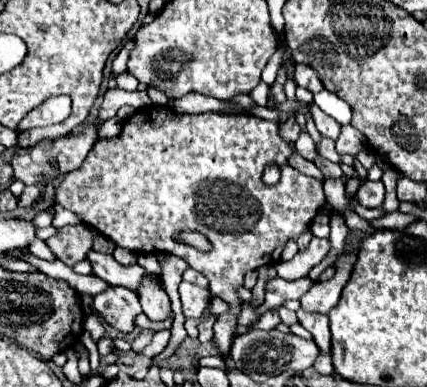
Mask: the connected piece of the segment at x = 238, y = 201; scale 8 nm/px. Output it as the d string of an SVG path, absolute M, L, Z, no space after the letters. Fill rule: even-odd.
M153 105L151 109L137 109L135 115L125 119L121 135L97 141L85 163L77 171L65 175L57 189L55 203L77 213L87 225L99 229L101 235L119 247L125 247L133 253L173 253L185 259L189 267L203 273L209 279L211 293L231 305L231 311L219 315L213 327L217 347L223 355L229 355L231 335L237 327L235 317L239 315L239 307L243 303L235 289L237 285L243 285L243 275L263 265L279 263L287 241L297 241L305 231L309 231L311 221L327 203L323 183L289 165L293 153L297 153L295 145L281 137L279 125L275 121L265 121L249 113L199 113L181 117L167 107ZM267 163L281 165L281 181L275 187L265 187L261 183L261 173ZM181 231L197 231L205 235L213 249L203 253L177 241L175 237Z

